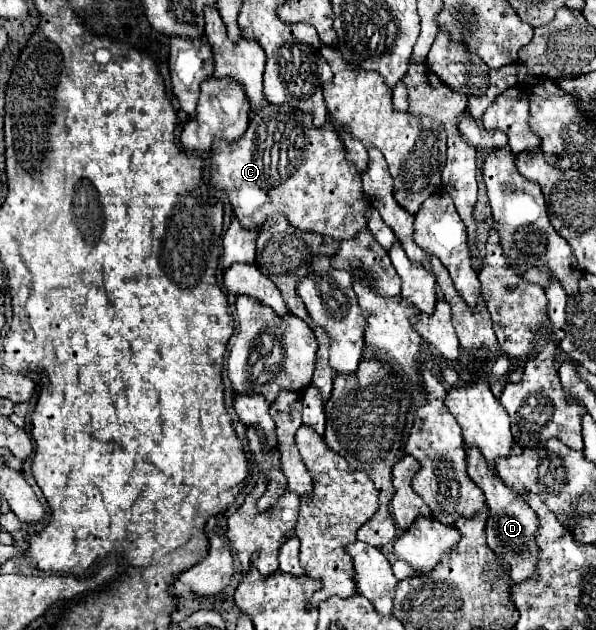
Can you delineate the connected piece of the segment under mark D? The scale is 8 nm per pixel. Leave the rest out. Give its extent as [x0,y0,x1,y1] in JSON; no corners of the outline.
[468,448,538,594]

